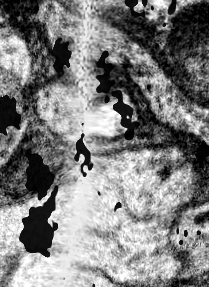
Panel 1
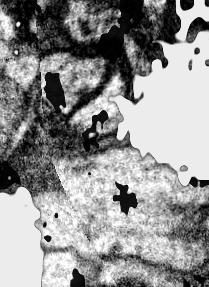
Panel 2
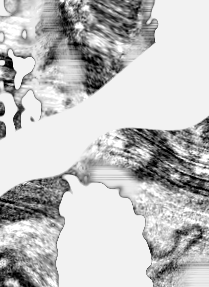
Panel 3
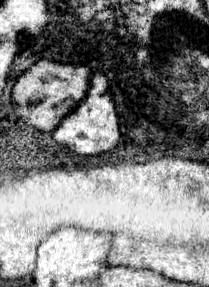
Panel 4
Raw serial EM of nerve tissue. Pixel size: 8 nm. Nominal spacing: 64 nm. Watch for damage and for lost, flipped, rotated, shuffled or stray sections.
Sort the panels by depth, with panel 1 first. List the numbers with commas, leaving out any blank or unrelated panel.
1, 2, 4, 3

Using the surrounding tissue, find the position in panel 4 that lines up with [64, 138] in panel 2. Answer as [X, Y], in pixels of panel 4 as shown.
[58, 155]

